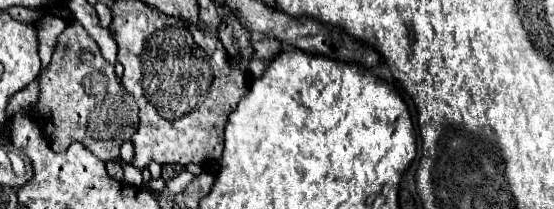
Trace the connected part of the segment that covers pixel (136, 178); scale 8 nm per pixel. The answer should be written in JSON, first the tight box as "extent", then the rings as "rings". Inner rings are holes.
{"extent":[122,162,142,186],"rings":[[[122,162],[122,164],[124,164],[124,168],[126,168],[126,178],[124,178],[124,182],[126,182],[126,184],[132,184],[132,186],[142,186],[142,172],[140,172],[138,168],[126,164],[126,162]]]}

